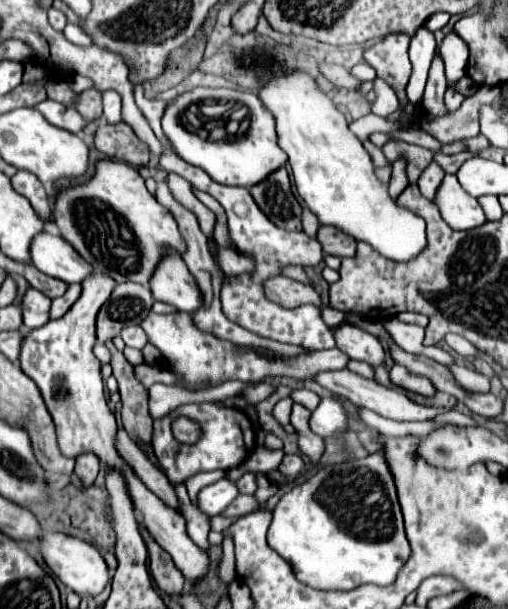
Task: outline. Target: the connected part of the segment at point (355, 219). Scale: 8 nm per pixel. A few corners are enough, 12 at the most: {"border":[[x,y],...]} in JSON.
{"border":[[309,73],[259,83],[321,225],[409,261],[425,221],[385,187]]}

